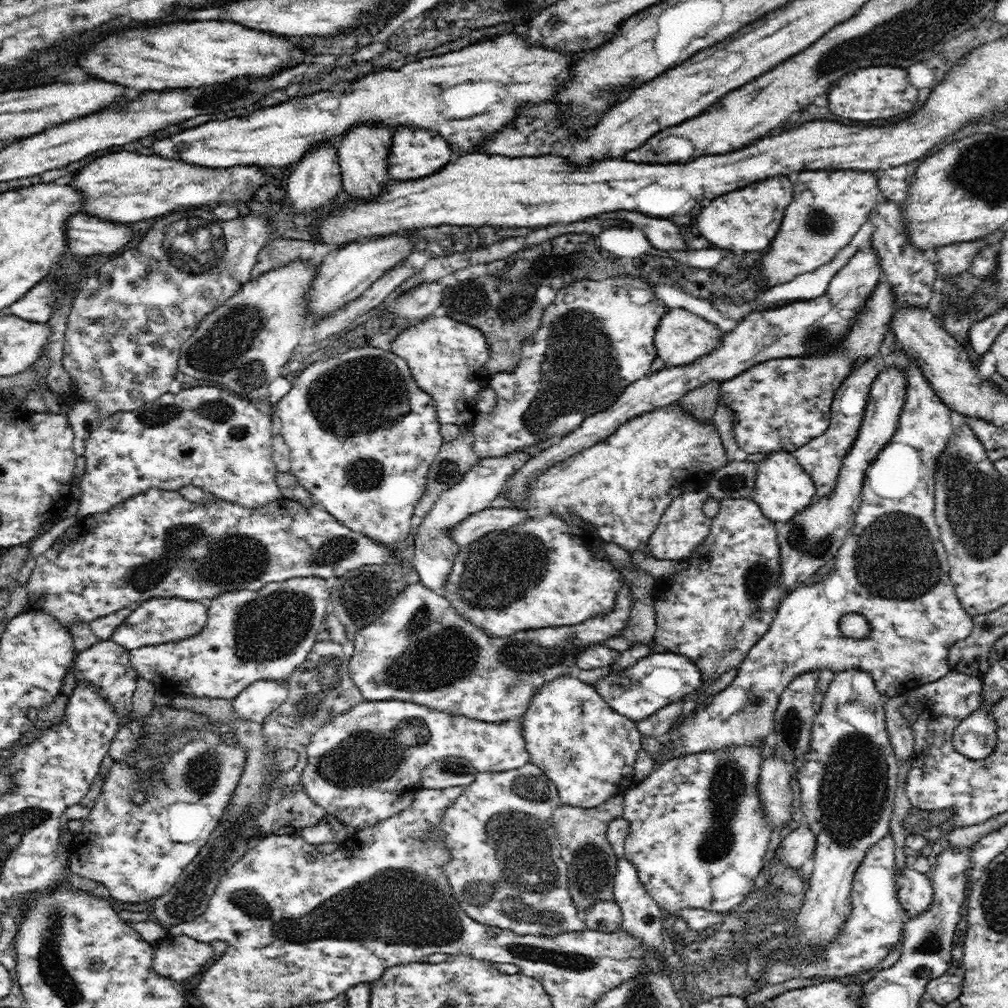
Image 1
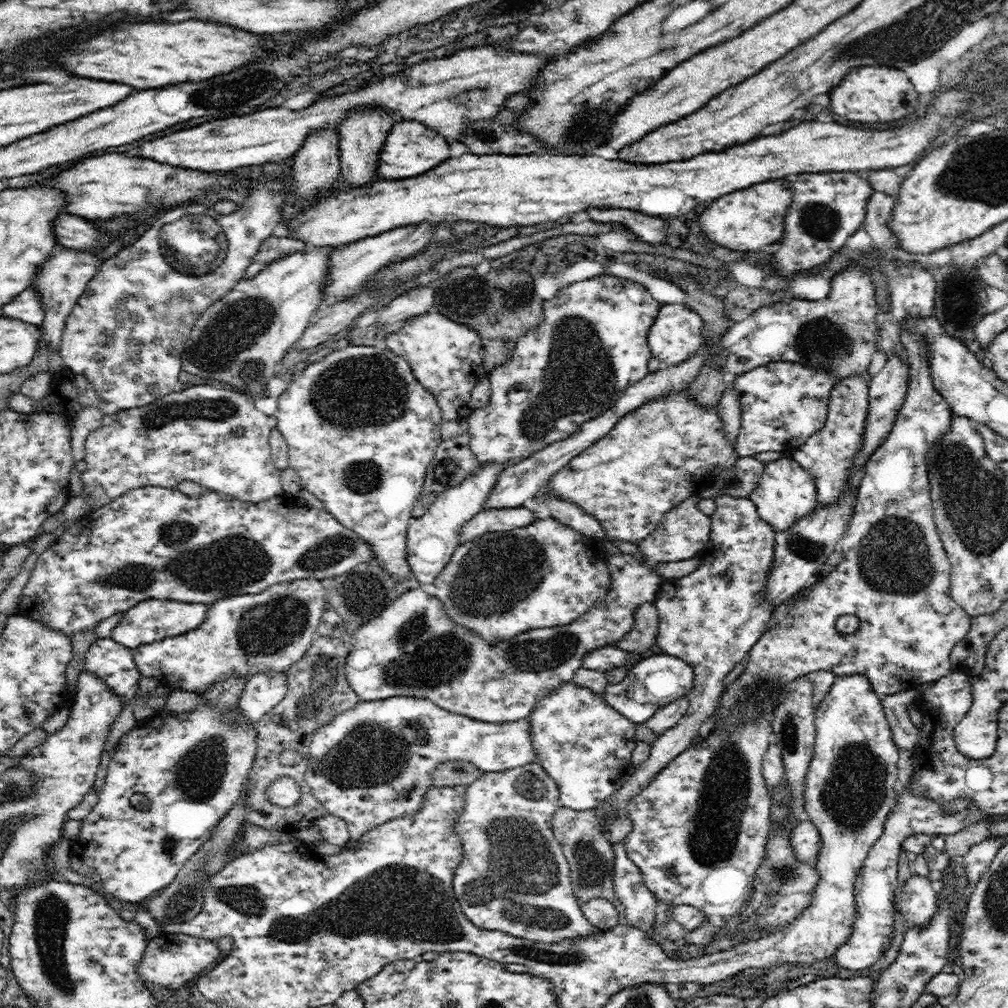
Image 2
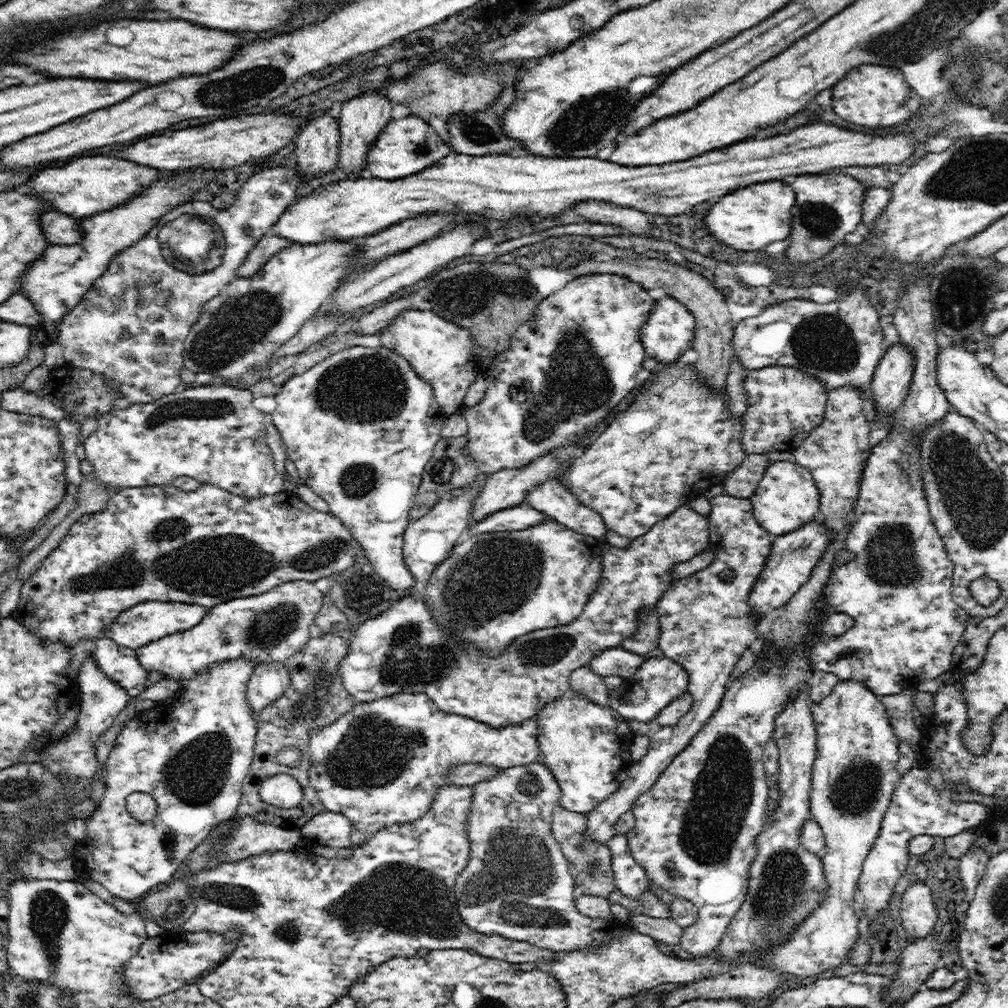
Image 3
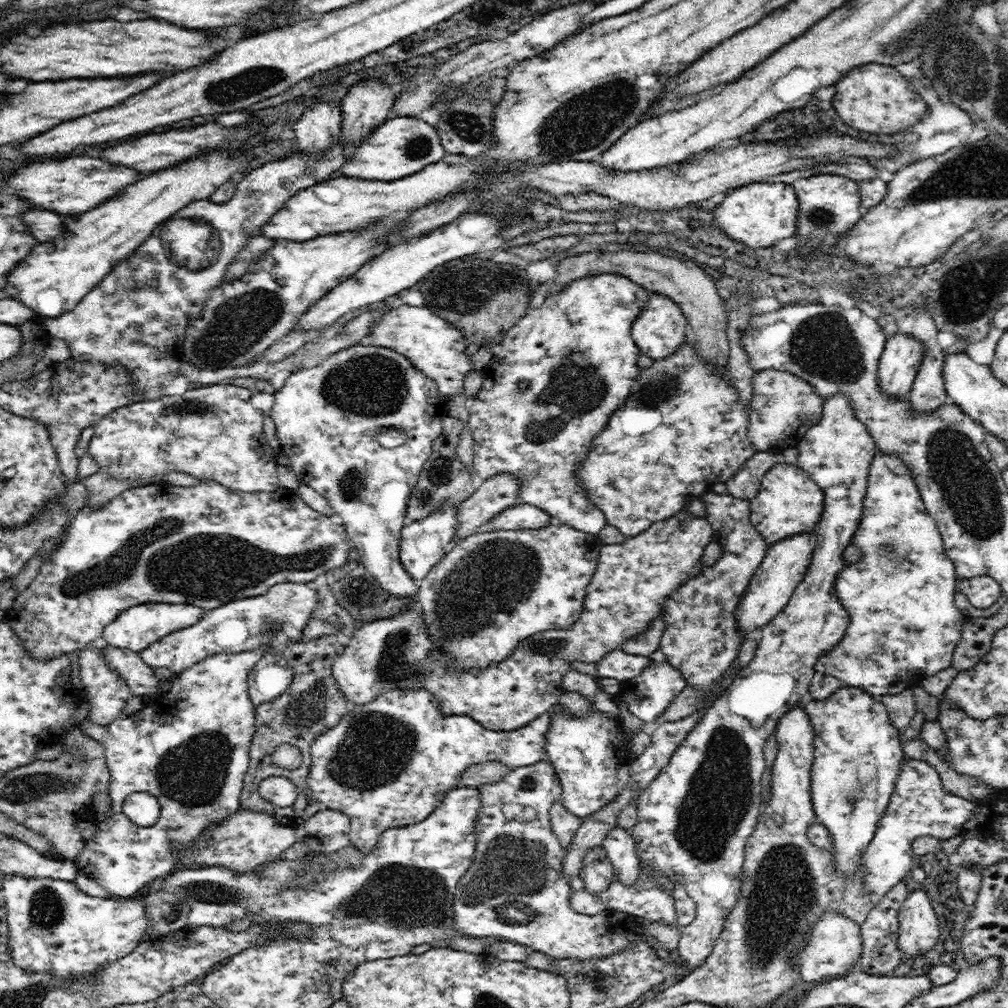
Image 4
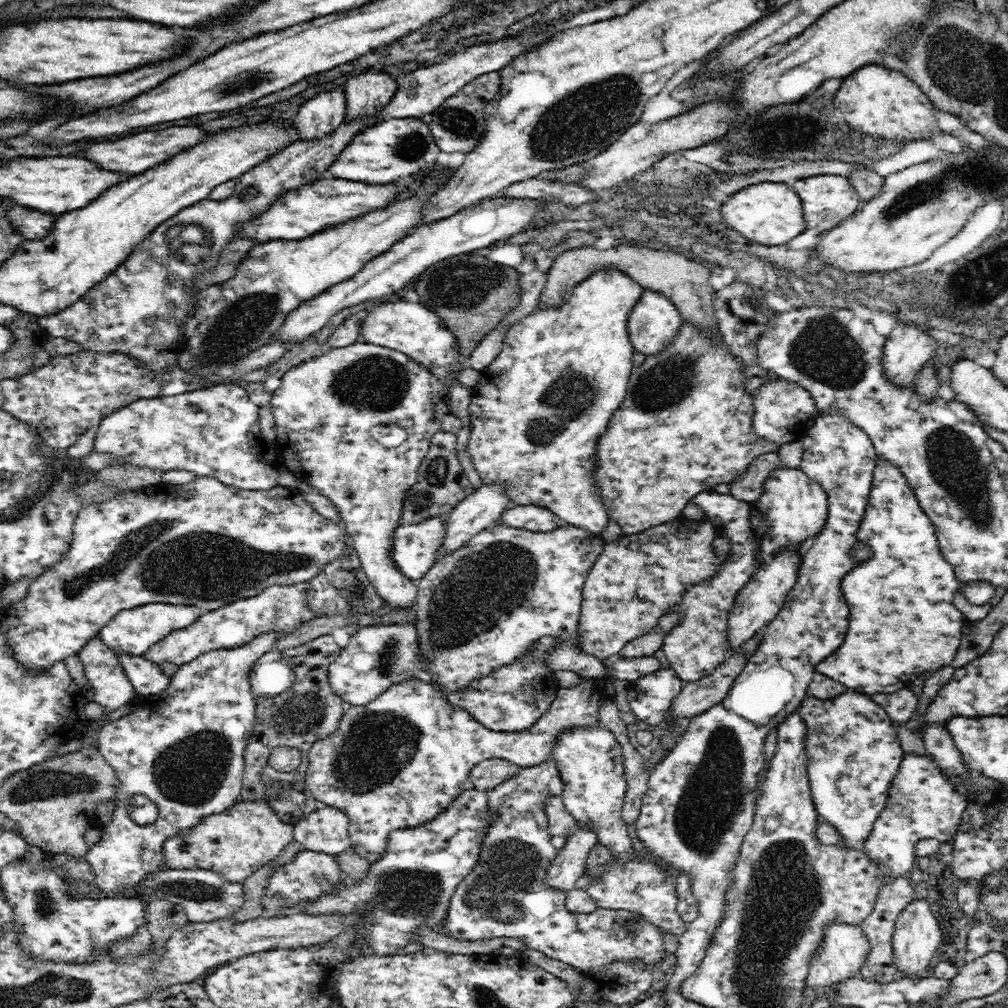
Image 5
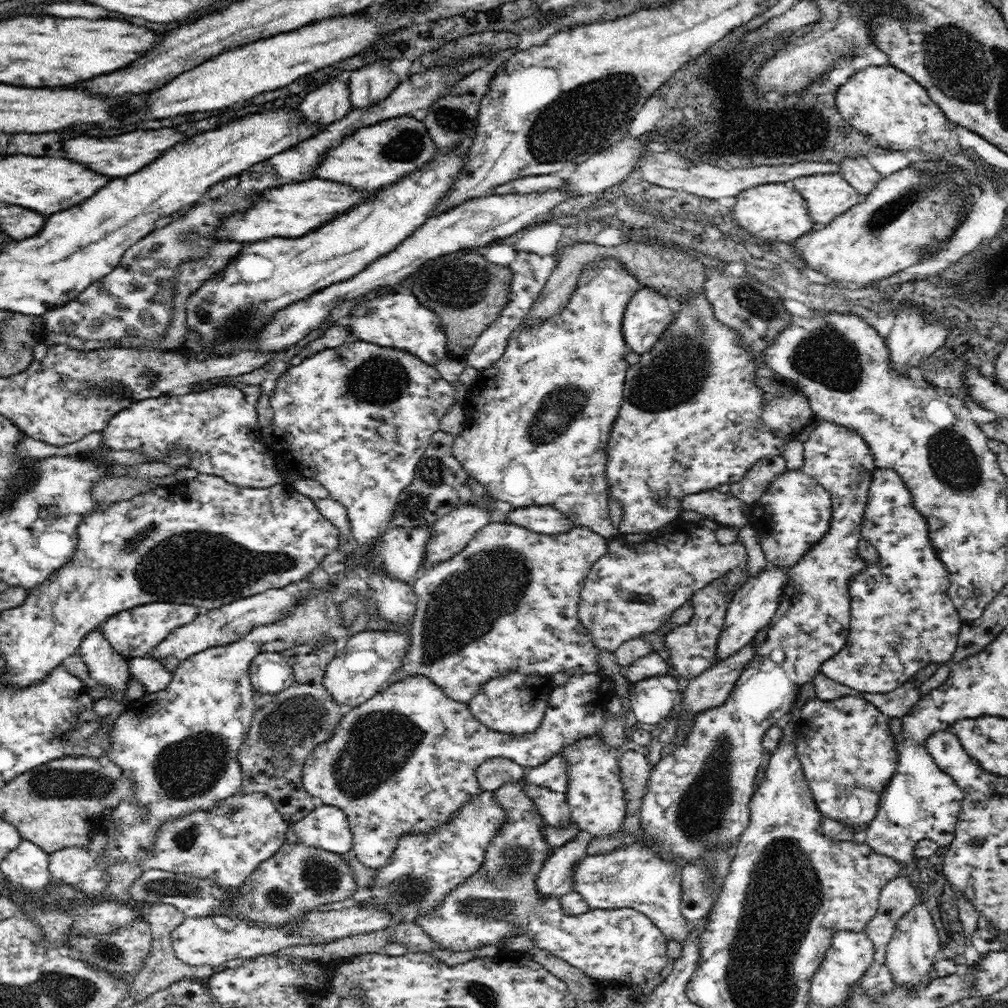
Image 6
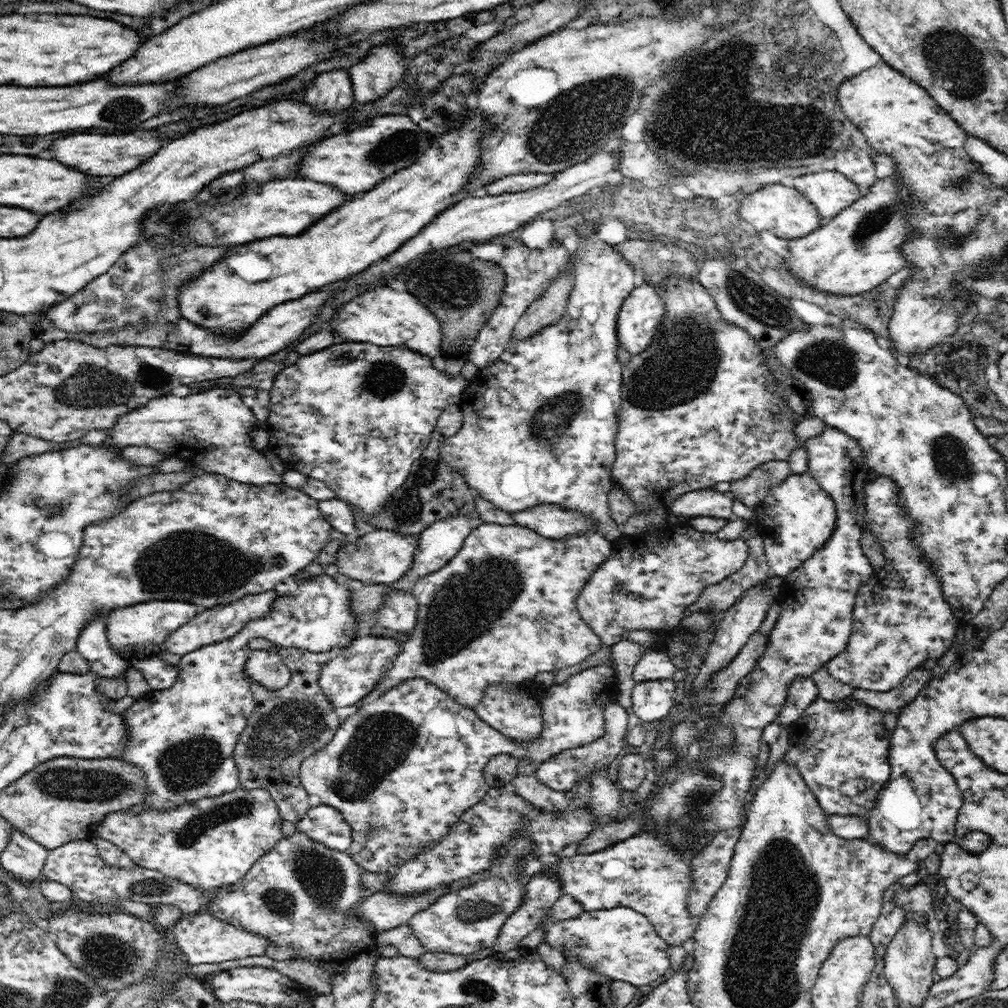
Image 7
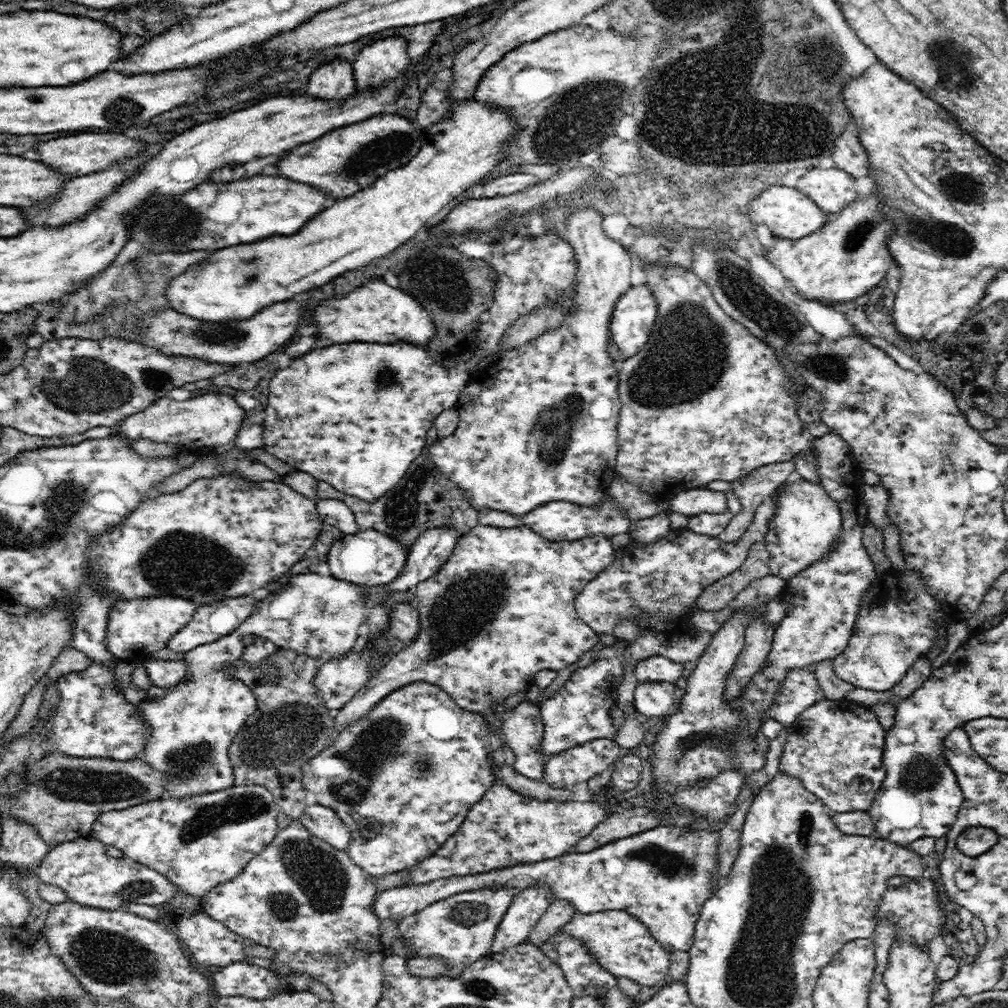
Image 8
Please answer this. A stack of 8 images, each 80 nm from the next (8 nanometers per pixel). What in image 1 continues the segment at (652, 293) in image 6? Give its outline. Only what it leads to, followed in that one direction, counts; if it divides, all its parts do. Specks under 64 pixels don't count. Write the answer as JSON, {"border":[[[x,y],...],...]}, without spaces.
{"border":[[[668,308],[656,326],[653,341],[657,356],[664,360],[666,366],[675,367],[690,364],[698,360],[698,357],[710,354],[722,338],[724,333],[718,329],[717,324],[685,308]]]}

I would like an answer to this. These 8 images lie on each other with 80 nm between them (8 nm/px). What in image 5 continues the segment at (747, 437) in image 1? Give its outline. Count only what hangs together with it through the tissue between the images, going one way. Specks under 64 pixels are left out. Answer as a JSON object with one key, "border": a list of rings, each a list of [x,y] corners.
{"border":[[[774,374],[759,388],[759,394],[754,397],[754,408],[754,435],[776,445],[801,442],[819,418],[816,403],[808,390]]]}

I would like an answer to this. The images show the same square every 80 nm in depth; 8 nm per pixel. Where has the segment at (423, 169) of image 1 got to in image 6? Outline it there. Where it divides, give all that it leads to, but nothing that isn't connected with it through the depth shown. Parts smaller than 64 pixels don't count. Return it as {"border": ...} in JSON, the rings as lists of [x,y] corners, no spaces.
{"border":[[[412,115],[397,116],[362,126],[352,132],[352,136],[346,136],[338,146],[328,148],[316,166],[318,170],[314,168],[314,174],[372,195],[372,192],[398,182],[402,176],[414,172],[416,168],[422,168],[434,160],[434,156],[436,145],[424,123]]]}

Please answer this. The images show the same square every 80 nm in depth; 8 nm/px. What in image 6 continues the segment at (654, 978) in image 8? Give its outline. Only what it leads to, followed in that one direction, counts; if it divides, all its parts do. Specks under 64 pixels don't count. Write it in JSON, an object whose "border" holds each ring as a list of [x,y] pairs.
{"border":[[[563,753],[544,764],[529,768],[516,782],[495,790],[495,799],[505,808],[506,820],[486,849],[483,865],[460,883],[440,904],[436,913],[421,915],[415,922],[439,948],[453,951],[496,946],[515,929],[534,939],[536,947],[582,970],[591,981],[634,981],[644,983],[669,963],[668,940],[642,912],[632,908],[594,909],[591,914],[569,916],[561,910],[558,897],[544,896],[536,889],[536,878],[544,860],[552,853],[542,839],[542,815],[524,793],[524,784],[536,784],[565,793],[569,783]]]}

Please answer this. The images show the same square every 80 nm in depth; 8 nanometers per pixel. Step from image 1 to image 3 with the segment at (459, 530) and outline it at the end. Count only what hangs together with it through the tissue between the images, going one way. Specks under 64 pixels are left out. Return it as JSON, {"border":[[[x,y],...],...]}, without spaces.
{"border":[[[524,502],[512,508],[490,513],[482,520],[468,525],[469,534],[475,536],[484,532],[519,531],[536,526],[544,519],[543,512]]]}

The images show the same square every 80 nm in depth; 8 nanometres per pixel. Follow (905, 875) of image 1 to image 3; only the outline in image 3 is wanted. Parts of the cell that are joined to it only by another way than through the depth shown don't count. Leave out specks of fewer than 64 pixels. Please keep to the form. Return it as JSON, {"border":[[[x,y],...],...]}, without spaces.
{"border":[[[924,881],[912,883],[901,896],[900,913],[907,937],[903,943],[937,932],[938,912],[932,889]]]}

